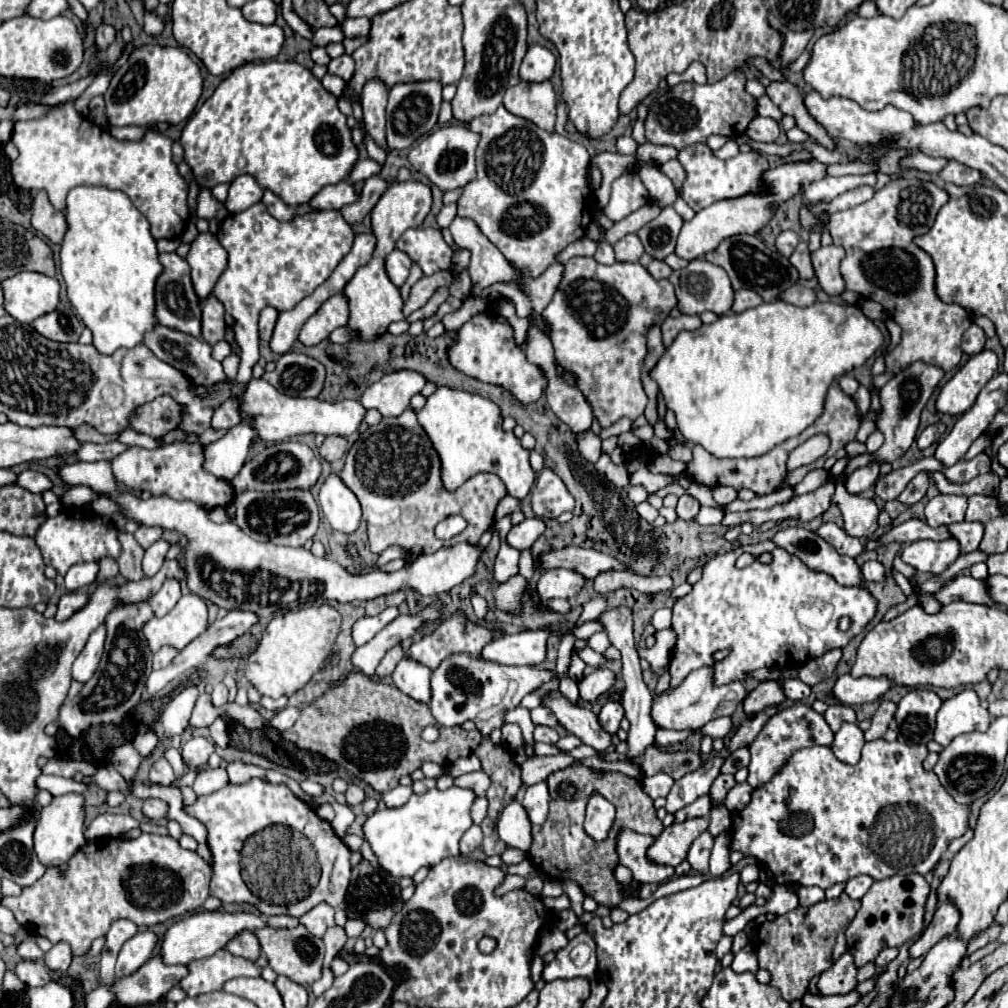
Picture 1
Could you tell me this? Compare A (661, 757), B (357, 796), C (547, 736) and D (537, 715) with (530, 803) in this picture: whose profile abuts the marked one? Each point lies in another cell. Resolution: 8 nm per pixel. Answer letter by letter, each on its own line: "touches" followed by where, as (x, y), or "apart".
A: apart
B: apart
C: apart
D: apart

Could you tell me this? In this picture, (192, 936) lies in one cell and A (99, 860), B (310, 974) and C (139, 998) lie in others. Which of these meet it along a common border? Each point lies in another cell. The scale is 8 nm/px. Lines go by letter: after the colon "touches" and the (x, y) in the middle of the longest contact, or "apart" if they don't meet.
A: touches (191, 912)
B: touches (259, 928)
C: touches (169, 964)

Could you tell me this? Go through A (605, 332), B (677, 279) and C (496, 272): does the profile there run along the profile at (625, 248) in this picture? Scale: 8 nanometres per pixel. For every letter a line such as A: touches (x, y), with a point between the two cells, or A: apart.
A: touches (627, 261)
B: apart
C: apart

